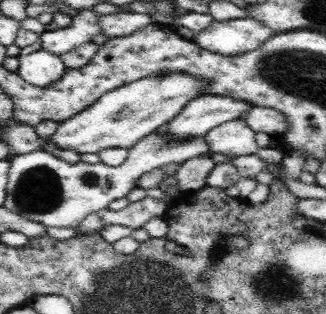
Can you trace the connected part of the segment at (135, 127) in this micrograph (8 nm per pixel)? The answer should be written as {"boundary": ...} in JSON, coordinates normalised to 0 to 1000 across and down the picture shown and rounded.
{"boundary":[[[488,229],[466,242],[445,242],[420,252],[417,261],[393,264],[347,290],[319,296],[298,315],[285,338],[248,354],[224,376],[175,389],[178,408],[153,436],[153,446],[132,449],[126,468],[144,455],[166,455],[193,475],[224,475],[248,490],[298,494],[310,478],[334,471],[402,475],[414,455],[426,452],[448,430],[469,427],[469,417],[506,392],[518,392],[537,376],[592,315],[623,306],[629,290],[629,255],[586,242],[580,229]]]}

